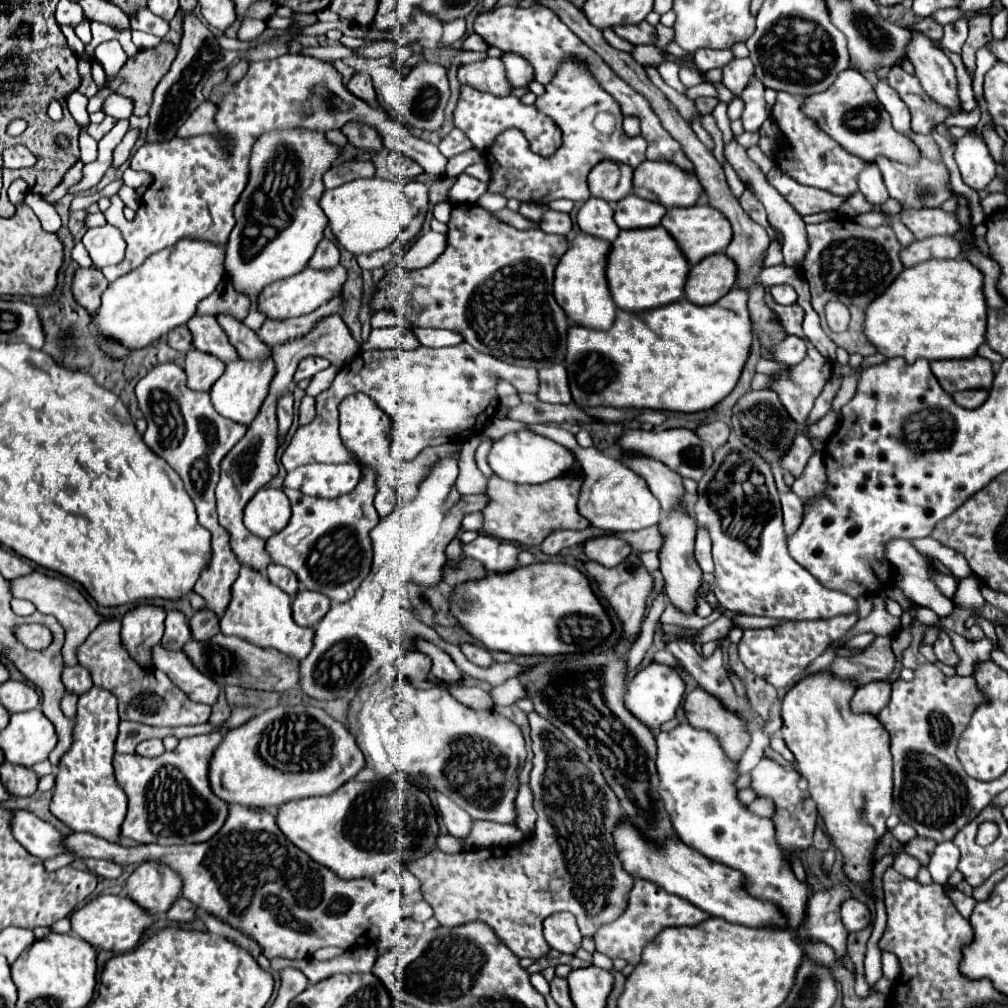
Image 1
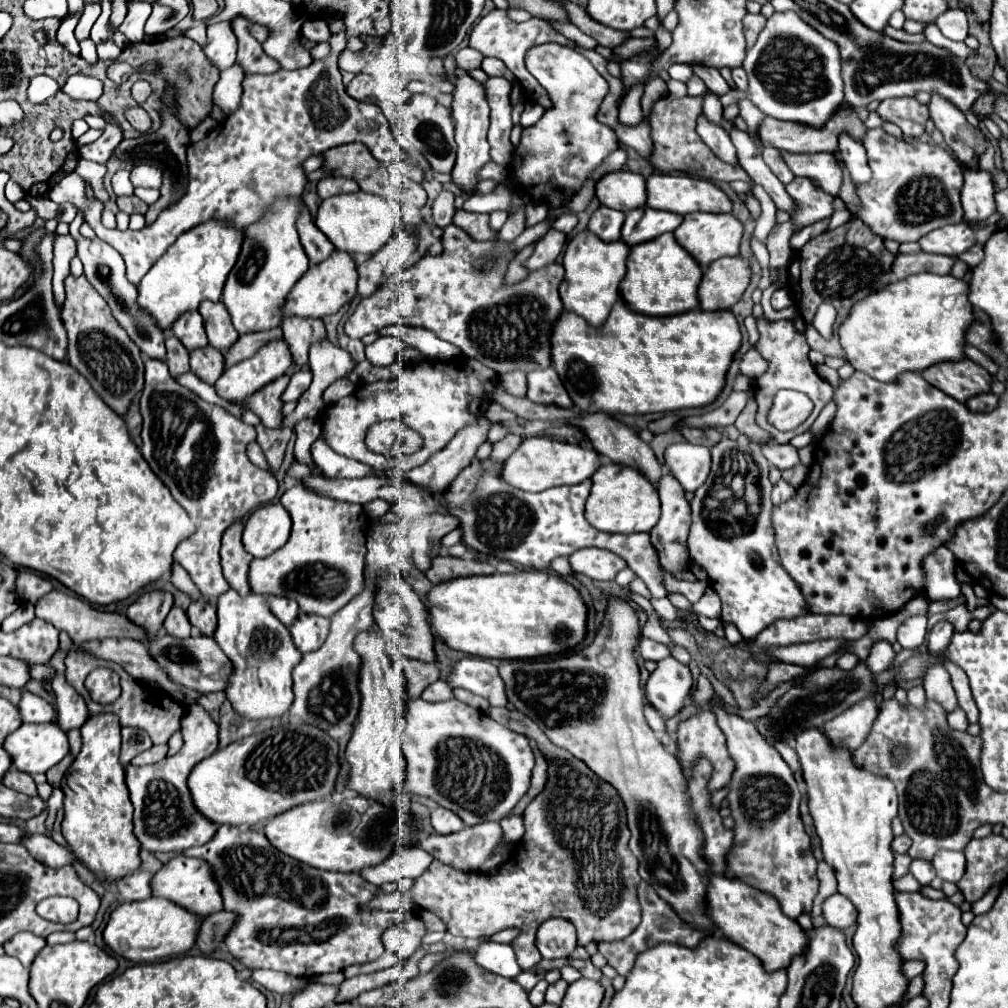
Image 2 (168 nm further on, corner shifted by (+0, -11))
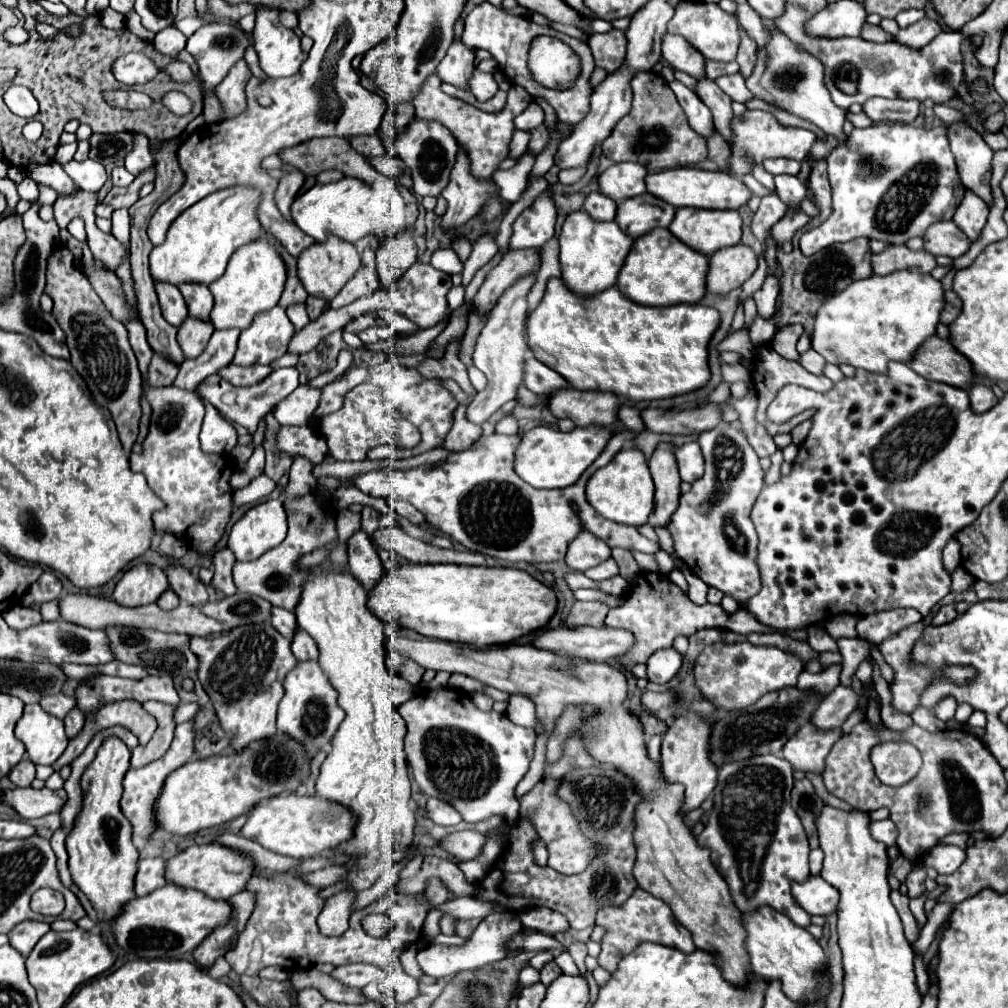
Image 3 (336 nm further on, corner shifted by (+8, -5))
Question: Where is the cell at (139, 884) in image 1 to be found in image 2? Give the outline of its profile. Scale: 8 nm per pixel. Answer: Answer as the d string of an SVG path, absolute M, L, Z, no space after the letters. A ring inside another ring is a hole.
M178 856L172 858L170 862L166 862L150 880L152 886L152 896L156 898L166 898L178 906L182 906L184 910L190 910L196 916L208 916L212 912L222 910L222 896L218 892L218 886L214 882L214 878L210 878L210 866L204 860L198 858L186 858L186 856Z

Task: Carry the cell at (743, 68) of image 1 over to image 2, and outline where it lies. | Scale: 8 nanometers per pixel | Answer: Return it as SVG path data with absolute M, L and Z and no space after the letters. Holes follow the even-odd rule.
M698 64L698 66L694 68L694 74L696 74L698 78L702 78L702 80L706 82L708 90L714 92L714 94L726 94L726 92L730 90L728 82L722 78L722 74L720 74L716 68L708 68L708 66Z

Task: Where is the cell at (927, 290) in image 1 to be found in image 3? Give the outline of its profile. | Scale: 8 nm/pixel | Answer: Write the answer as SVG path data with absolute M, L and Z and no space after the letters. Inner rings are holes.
M898 270L886 276L868 276L866 280L856 280L850 288L828 298L816 312L814 332L812 332L812 350L824 356L830 364L850 364L854 368L864 368L868 372L886 372L888 362L908 364L918 350L918 346L936 334L936 324L944 308L944 288L930 274Z

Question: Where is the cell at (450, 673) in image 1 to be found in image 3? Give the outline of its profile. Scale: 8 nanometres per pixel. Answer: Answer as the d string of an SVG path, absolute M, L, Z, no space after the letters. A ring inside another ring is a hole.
M364 530L354 532L346 540L346 552L348 552L348 570L354 574L354 578L358 578L364 584L366 590L370 590L386 570L368 534Z

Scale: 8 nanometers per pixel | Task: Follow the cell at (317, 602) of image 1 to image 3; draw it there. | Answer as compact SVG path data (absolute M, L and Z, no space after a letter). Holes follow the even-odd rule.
M298 628L298 632L292 638L292 652L298 660L318 660L318 656L320 656L316 642L302 628Z

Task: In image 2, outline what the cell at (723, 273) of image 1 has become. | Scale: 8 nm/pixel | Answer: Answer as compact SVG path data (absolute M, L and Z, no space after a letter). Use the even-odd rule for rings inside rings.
M720 258L712 262L700 280L700 308L714 312L734 306L750 282L750 266L744 258Z

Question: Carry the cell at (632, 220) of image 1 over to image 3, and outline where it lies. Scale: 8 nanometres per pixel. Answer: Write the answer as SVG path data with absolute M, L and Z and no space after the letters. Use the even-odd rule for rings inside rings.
M644 192L636 198L618 204L616 222L628 236L638 238L658 226L668 228L674 220L674 214L676 208L672 204L666 204L664 200L658 200L656 196Z

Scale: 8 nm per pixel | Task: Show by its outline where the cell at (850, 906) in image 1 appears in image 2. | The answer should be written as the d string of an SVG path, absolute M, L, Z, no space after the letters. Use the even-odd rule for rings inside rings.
M832 894L830 898L826 898L822 904L822 914L830 926L840 930L856 924L856 918L858 918L854 904L842 894Z

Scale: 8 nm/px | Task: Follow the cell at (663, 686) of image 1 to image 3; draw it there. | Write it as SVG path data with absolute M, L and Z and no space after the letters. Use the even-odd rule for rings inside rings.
M662 648L648 658L648 680L652 682L668 682L676 676L682 666L682 654L674 648Z

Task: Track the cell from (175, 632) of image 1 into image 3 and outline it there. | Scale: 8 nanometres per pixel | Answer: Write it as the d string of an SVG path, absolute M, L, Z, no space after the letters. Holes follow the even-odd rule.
M168 588L168 590L166 590L166 592L156 600L156 604L158 604L162 610L174 610L174 608L178 606L178 602L180 602L178 596L176 596L170 588Z

